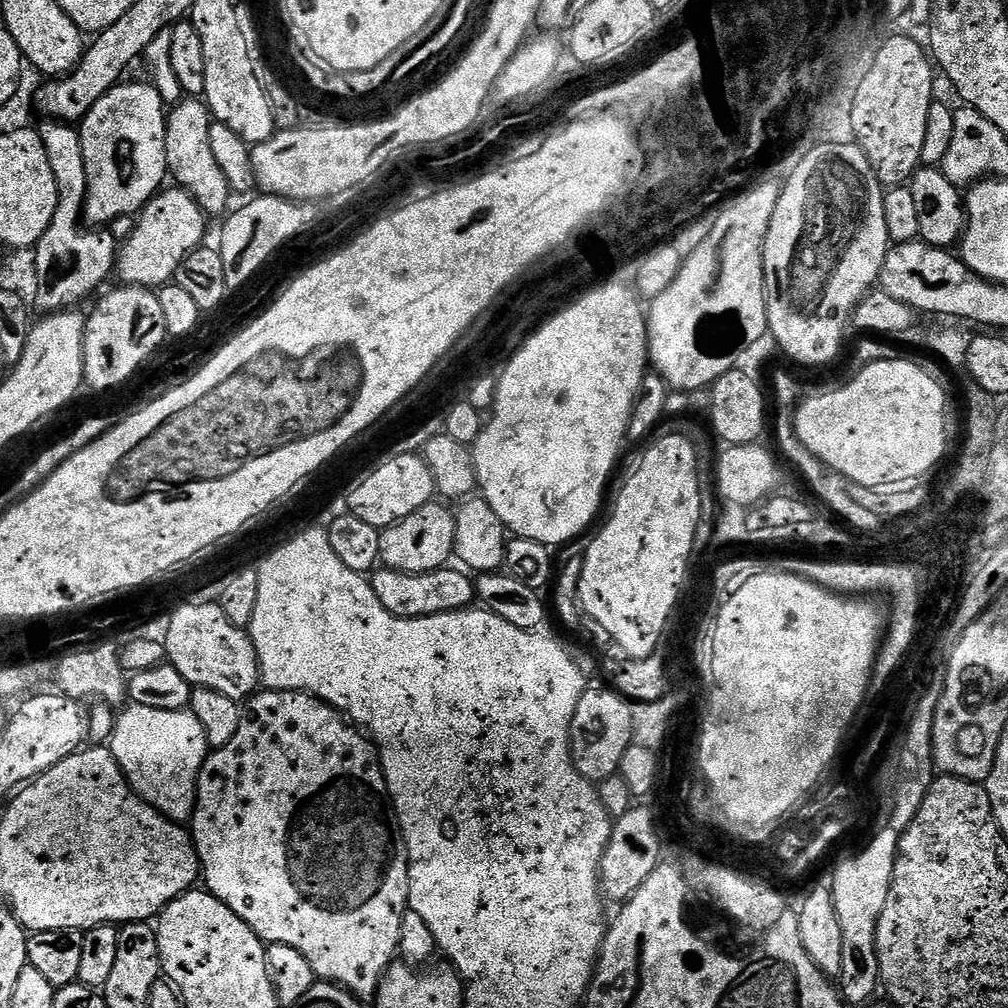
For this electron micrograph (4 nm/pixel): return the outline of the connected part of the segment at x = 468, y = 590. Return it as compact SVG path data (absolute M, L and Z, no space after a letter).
M380 566L371 573L370 583L374 594L378 594L378 602L382 602L382 606L386 606L390 614L403 620L433 616L443 612L458 612L461 608L469 607L477 599L476 585L467 571L452 567L445 566L422 574L406 574Z

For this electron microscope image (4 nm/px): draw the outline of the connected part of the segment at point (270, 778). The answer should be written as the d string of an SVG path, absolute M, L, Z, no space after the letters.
M257 691L243 709L238 734L234 734L226 746L209 751L204 759L196 783L196 808L192 811L190 831L200 856L203 887L214 898L230 906L230 910L234 910L234 914L238 914L238 918L242 918L242 922L246 922L246 926L250 926L250 930L254 930L254 934L258 934L265 945L294 946L294 950L298 950L298 954L310 962L314 974L321 981L347 988L353 996L364 1002L375 997L380 979L397 959L402 918L409 911L408 851L404 845L404 835L400 833L400 823L396 821L396 809L392 807L392 800L388 796L388 783L380 765L380 753L375 743L359 727L353 726L336 709L309 692Z

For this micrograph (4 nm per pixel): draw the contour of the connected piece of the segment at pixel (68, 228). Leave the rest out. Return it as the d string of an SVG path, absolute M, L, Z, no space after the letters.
M63 122L44 123L48 124L39 125L38 131L42 146L46 146L46 158L50 158L54 182L58 182L58 206L54 218L50 218L50 226L46 226L46 234L42 234L34 249L38 274L38 294L34 304L41 308L41 313L51 314L80 306L108 275L113 275L118 259L118 241L108 230L80 228L88 179L79 131Z

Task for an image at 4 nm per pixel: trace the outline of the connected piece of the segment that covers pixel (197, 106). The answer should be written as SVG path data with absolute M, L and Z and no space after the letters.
M184 98L167 113L166 121L166 162L171 179L191 194L205 217L223 217L229 211L228 196L233 195L233 190L210 151L210 126L214 120L207 103L200 98Z

